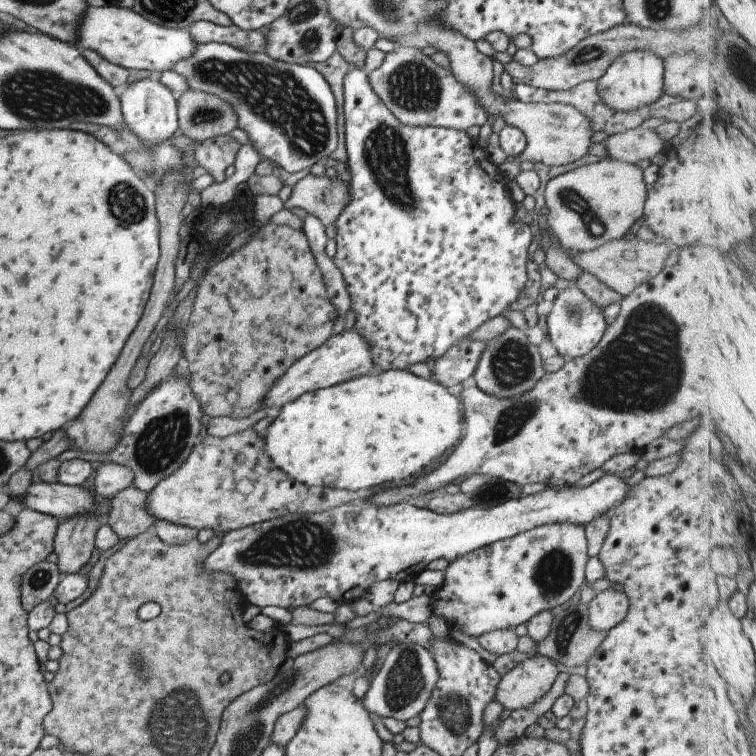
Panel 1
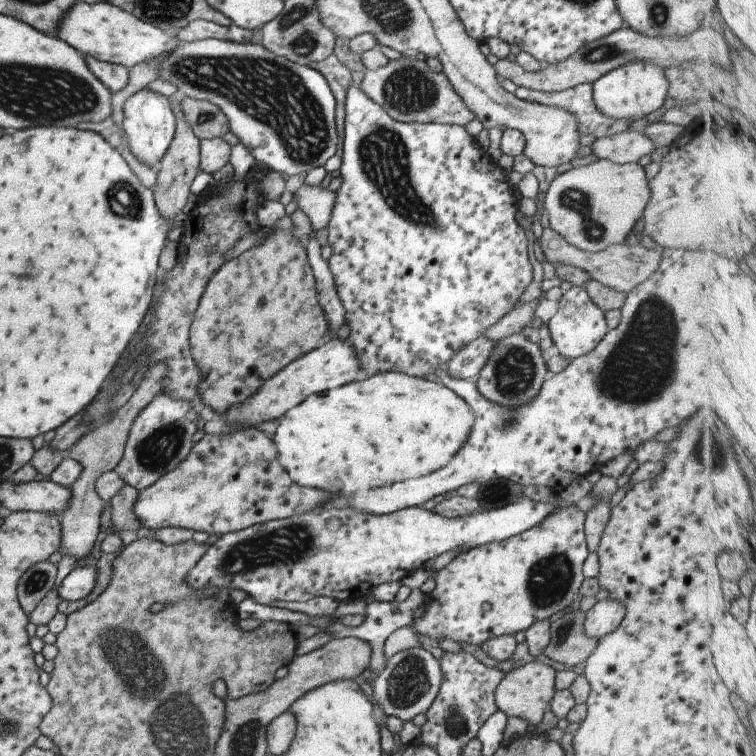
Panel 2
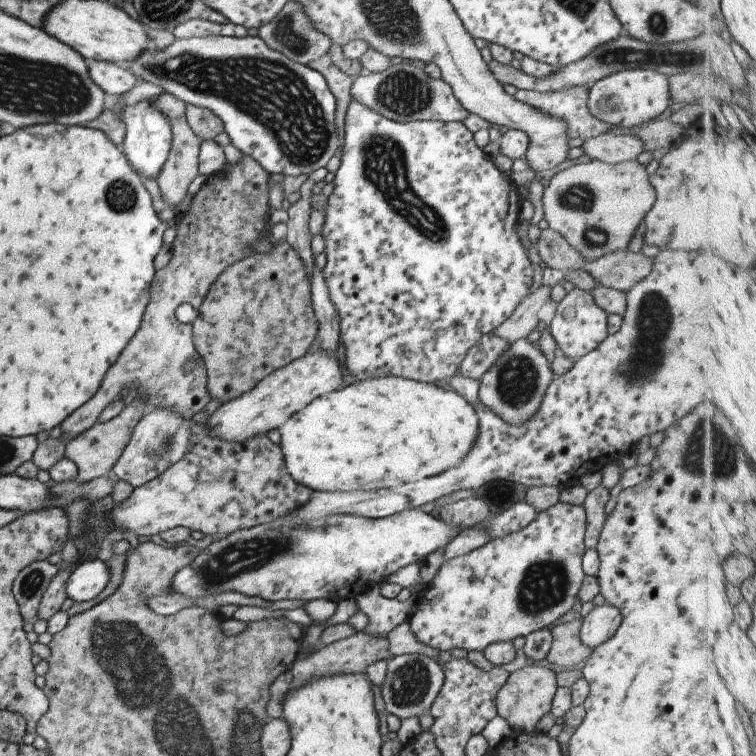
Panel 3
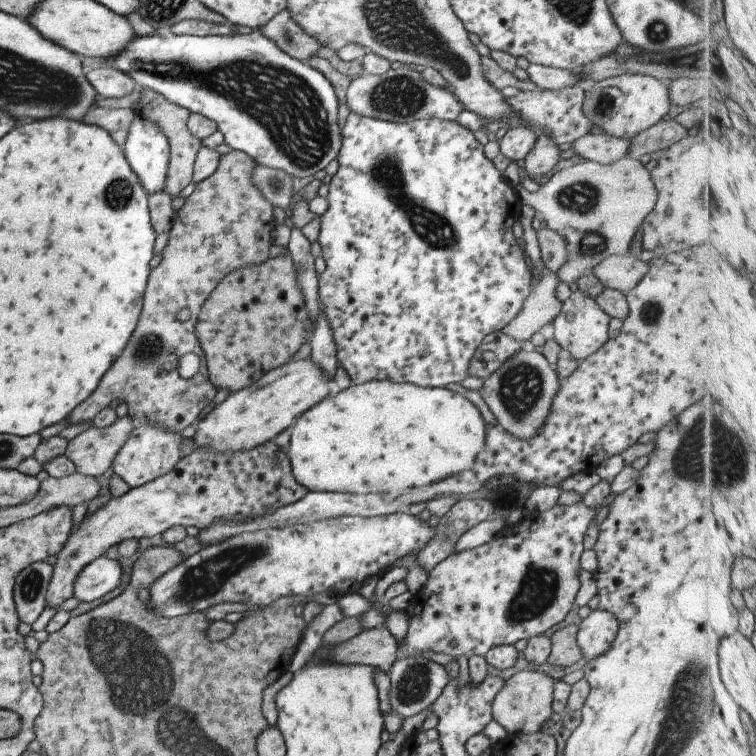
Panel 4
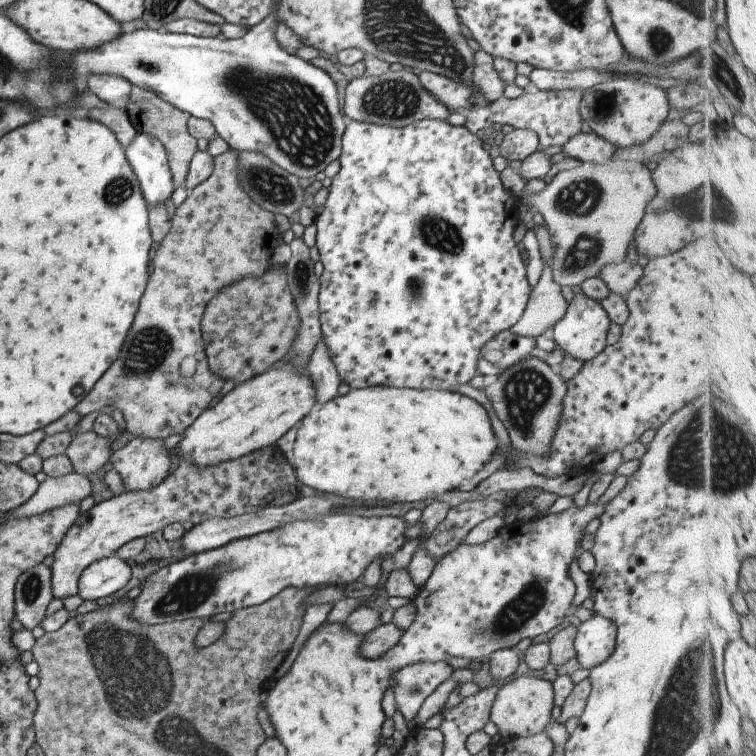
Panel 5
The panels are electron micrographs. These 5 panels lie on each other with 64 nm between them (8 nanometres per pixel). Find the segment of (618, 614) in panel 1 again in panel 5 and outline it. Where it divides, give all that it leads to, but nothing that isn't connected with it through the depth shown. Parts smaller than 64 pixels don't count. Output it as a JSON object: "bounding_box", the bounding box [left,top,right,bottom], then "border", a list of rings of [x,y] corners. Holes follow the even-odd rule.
{"bounding_box":[573,615,615,670],"border":[[[593,615],[580,623],[573,640],[579,668],[589,670],[611,656],[615,646],[615,630],[615,626],[602,616]]]}

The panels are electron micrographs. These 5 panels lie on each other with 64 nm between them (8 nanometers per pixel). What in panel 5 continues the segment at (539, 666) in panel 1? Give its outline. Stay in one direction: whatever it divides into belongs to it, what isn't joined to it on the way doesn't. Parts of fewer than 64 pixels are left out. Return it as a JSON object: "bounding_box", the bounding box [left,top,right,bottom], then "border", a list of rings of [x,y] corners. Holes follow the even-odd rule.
{"bounding_box":[489,676,552,739],"border":[[[533,676],[512,677],[511,682],[507,682],[496,692],[491,704],[489,720],[497,727],[501,739],[510,739],[511,736],[515,736],[516,739],[535,736],[544,731],[552,720],[550,715],[552,700],[551,682]]]}

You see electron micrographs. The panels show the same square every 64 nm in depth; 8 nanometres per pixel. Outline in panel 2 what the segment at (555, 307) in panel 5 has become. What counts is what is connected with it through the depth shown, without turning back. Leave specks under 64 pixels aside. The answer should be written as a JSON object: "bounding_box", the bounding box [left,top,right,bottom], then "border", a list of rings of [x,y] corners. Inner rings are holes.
{"bounding_box":[482,295,543,342],"border":[[[543,295],[533,301],[514,306],[505,316],[501,316],[495,324],[492,324],[483,332],[482,336],[497,342],[511,334],[519,334],[523,327],[531,326],[533,312]]]}

